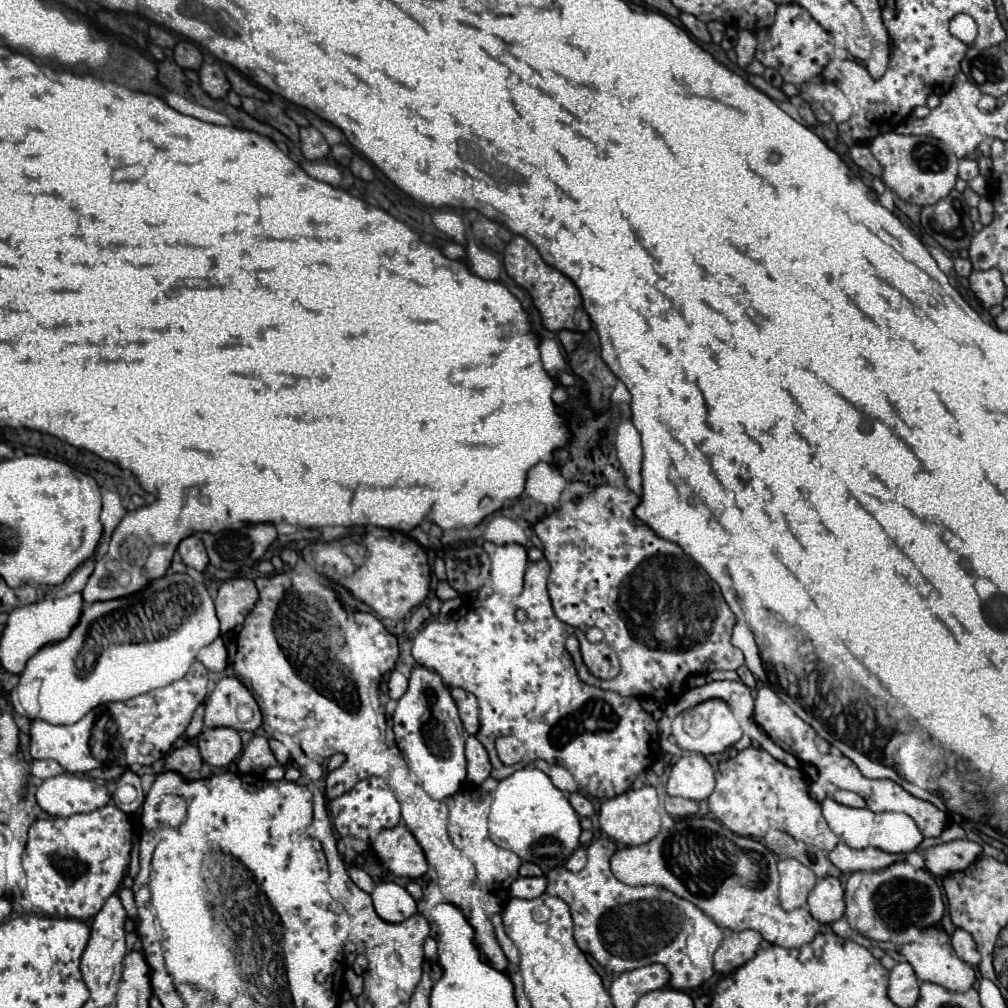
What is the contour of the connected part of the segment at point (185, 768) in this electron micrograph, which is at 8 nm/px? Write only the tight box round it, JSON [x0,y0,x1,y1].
[166,746,202,776]

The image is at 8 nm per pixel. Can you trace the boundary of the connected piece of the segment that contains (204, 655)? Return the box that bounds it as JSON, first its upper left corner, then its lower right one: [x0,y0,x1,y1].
[196,638,228,672]

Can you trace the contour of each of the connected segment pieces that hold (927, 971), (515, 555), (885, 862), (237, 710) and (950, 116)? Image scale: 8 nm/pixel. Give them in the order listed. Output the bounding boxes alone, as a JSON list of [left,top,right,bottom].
[[900,930,976,992],[484,542,528,596],[830,842,906,872],[204,676,262,731],[896,90,982,158]]

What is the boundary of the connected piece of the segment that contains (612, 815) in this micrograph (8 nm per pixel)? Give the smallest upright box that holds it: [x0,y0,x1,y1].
[600,786,660,846]

